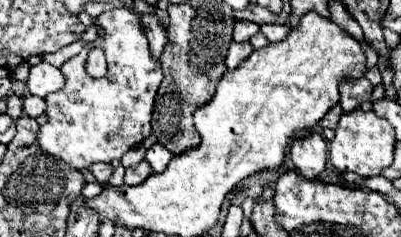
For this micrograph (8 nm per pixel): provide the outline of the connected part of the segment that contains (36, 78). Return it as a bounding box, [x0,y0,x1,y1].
[28,63,64,97]

